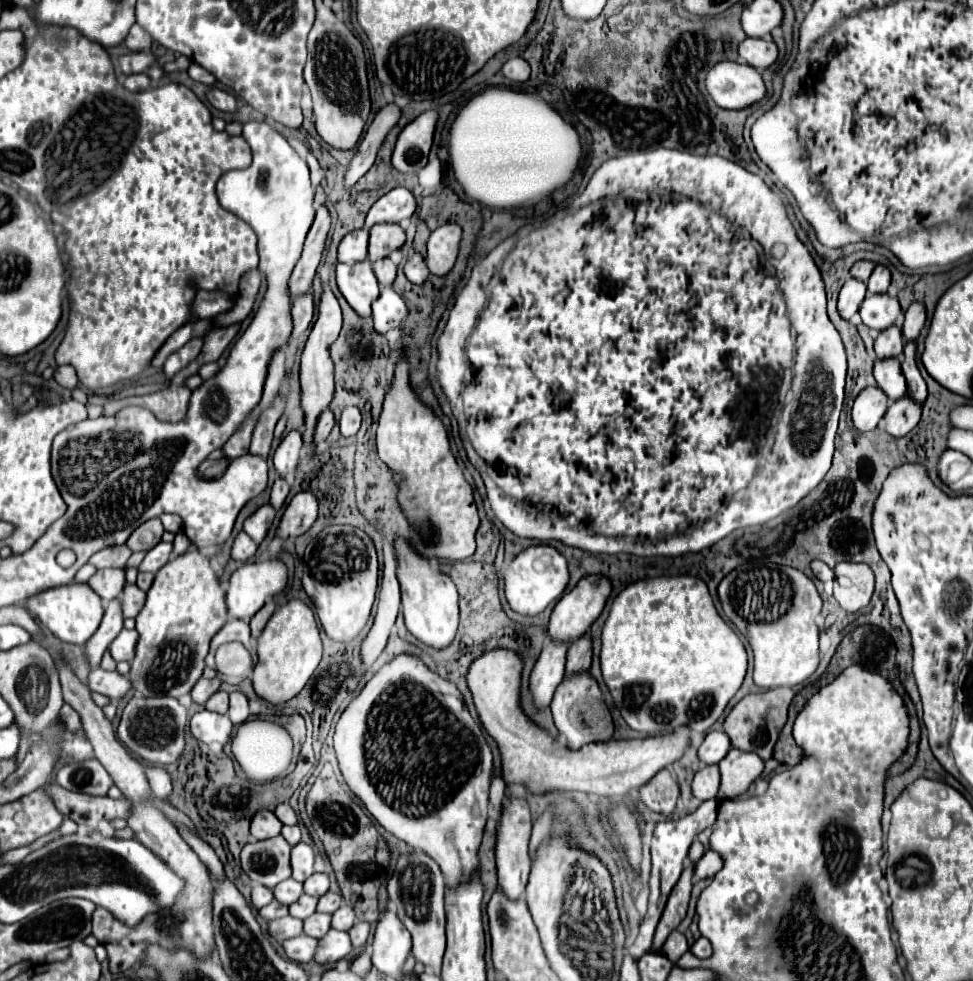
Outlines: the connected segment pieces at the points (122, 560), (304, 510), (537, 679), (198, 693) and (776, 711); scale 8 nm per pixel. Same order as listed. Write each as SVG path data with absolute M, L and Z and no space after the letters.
M123 544L123 546L109 546L101 552L97 552L95 556L91 556L91 564L95 564L97 568L123 568L129 560L133 552Z
M299 492L287 504L283 518L277 526L277 536L281 540L297 538L305 534L317 520L317 498L311 492Z
M547 638L543 644L541 656L531 672L531 694L539 708L551 702L555 688L565 676L567 650L569 648L563 646L563 642L551 642L551 638Z
M201 678L201 680L193 686L193 690L191 690L193 702L205 704L207 698L219 690L219 686L221 686L221 680L219 680L219 678L211 678L211 680L209 680L209 678Z
M773 688L759 694L749 694L741 702L733 706L733 710L727 714L723 728L731 738L731 744L745 752L755 752L759 758L769 760L773 746L779 738L779 732L783 724L787 722L787 708L793 700L795 692L791 688Z

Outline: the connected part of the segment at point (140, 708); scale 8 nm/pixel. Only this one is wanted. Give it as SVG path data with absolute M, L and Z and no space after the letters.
M133 696L121 716L117 738L143 762L155 766L167 766L179 760L185 750L185 716L187 708L181 706L175 698L143 698Z

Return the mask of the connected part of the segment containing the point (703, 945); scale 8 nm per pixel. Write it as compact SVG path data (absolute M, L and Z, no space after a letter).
M699 938L699 940L691 946L691 952L693 952L697 958L711 958L713 948L711 948L711 942L709 942L707 938Z

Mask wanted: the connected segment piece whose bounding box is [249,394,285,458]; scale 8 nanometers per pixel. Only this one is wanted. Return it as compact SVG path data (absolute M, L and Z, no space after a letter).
M281 394L271 410L265 410L265 414L261 414L257 426L255 426L255 432L253 432L253 440L251 440L251 448L249 452L255 454L255 456L261 456L261 458L267 458L269 454L269 448L271 448L271 440L273 440L273 428L277 424L277 420L281 418L283 414L283 408L285 408L285 396Z

